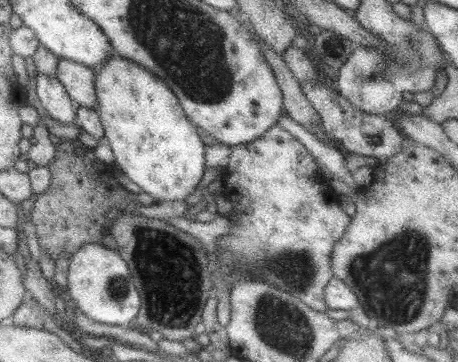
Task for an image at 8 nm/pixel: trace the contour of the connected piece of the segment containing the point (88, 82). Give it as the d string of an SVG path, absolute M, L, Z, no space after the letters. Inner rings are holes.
M60 58L55 76L79 106L96 109L95 74L93 68L67 58Z

